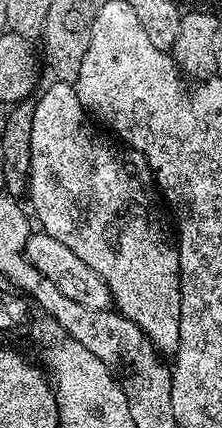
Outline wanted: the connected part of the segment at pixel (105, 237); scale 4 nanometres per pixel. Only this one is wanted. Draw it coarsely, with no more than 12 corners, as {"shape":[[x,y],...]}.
{"shape":[[78,91],[32,116],[41,233],[159,351],[180,340],[177,245],[152,174],[106,174]]}

